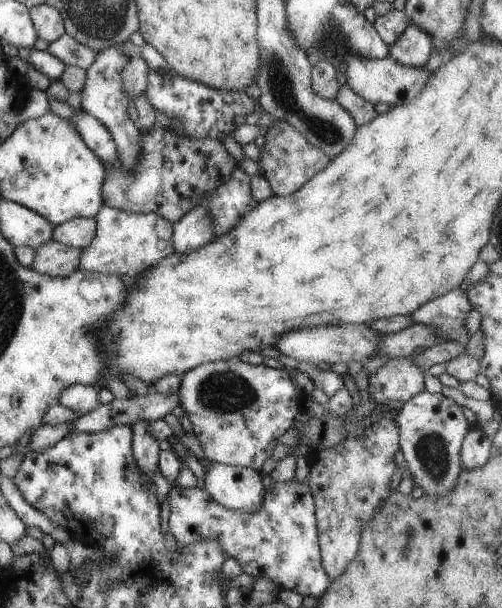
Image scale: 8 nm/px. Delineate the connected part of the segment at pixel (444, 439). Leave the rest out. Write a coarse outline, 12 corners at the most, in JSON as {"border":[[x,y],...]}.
{"border":[[423,390],[392,416],[406,475],[451,493],[472,426],[463,406]]}

